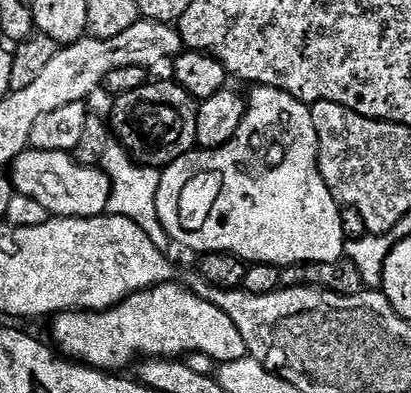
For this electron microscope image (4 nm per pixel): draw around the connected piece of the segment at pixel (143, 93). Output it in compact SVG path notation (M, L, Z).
M149 81L143 87L125 95L115 96L110 115L110 130L115 142L122 144L137 163L145 167L159 167L178 161L196 147L198 129L198 100L175 81L155 83Z

